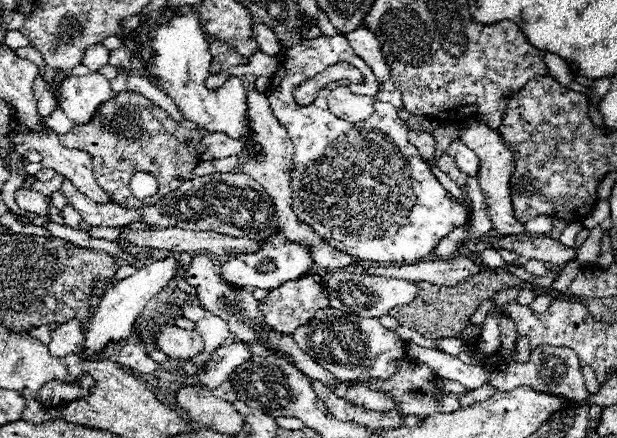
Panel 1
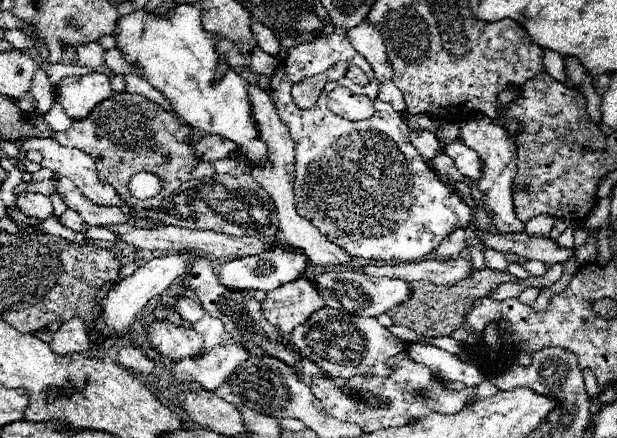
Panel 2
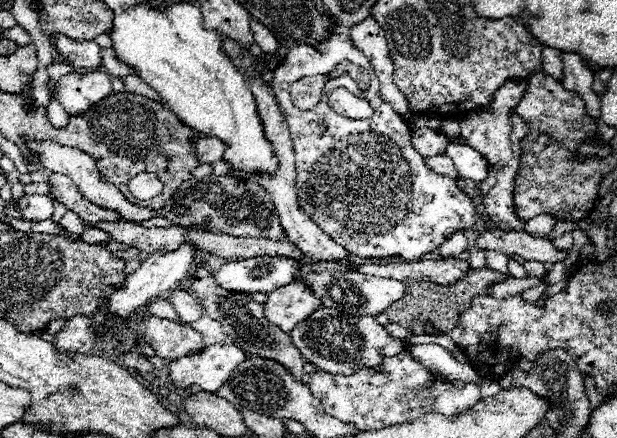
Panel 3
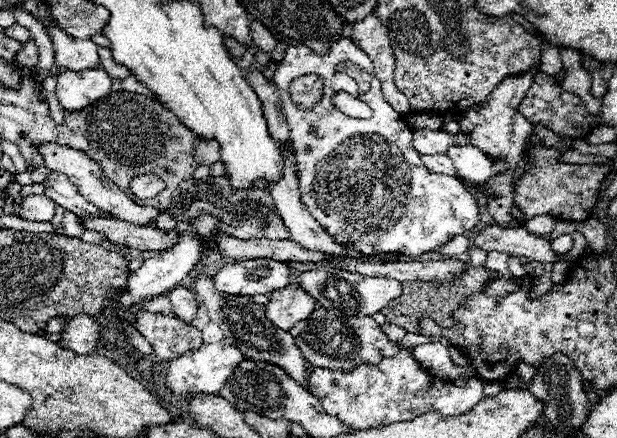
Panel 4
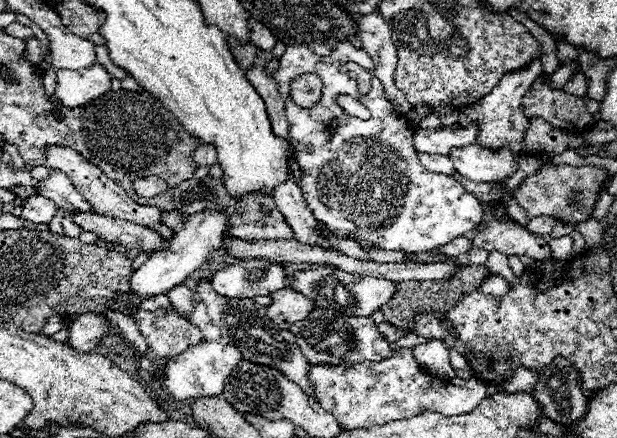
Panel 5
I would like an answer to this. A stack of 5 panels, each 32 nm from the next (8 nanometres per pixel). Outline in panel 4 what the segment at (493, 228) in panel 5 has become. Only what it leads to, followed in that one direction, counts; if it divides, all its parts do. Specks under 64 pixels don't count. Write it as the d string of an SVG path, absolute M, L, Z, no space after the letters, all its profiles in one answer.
M488 224L476 238L474 244L486 252L506 252L508 256L524 256L536 262L558 262L558 256L550 242L532 236L526 228L502 228L498 224Z

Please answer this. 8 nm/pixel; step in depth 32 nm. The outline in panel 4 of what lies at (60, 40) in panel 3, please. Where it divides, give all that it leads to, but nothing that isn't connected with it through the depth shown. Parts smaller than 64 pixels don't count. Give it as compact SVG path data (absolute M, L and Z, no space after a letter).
M52 28L50 40L54 46L54 60L58 66L66 66L70 70L96 68L100 64L98 46L92 40L78 40L66 36L62 30Z

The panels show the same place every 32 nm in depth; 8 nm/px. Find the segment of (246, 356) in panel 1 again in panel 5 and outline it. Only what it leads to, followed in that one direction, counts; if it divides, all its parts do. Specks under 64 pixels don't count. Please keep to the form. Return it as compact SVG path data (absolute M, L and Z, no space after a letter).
M202 342L188 352L172 356L166 360L166 380L164 390L176 400L194 400L198 396L218 396L224 388L224 380L232 374L232 370L242 360L238 348L220 342Z

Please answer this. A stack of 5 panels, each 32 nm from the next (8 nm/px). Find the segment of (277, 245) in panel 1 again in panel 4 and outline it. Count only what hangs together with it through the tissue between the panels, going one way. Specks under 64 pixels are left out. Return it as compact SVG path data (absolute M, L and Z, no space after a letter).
M272 258L236 260L224 264L214 276L214 284L218 290L240 296L270 294L278 288L284 288L290 282L290 262L280 262Z

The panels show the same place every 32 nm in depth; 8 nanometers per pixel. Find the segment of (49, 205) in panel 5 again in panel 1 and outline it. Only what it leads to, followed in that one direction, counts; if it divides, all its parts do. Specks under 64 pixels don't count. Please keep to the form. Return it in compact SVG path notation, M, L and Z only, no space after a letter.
M18 188L16 190L16 204L22 210L34 212L38 216L46 216L48 214L48 204L46 204L44 196L40 192L36 192L36 190L30 190L30 188Z

